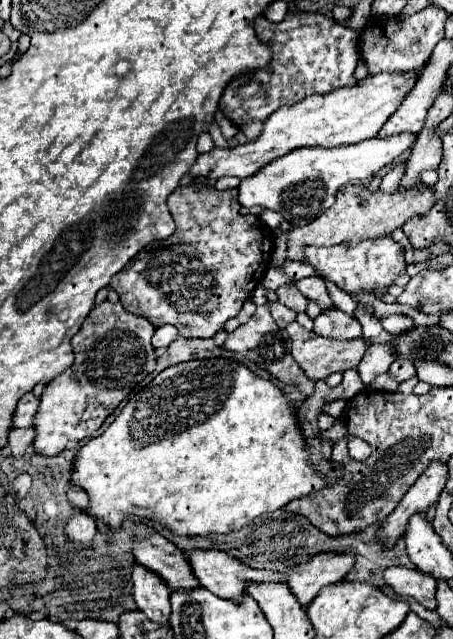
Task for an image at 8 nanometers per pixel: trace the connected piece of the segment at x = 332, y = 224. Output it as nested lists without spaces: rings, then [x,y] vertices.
[[[345,185],[339,189],[335,205],[329,207],[323,215],[319,215],[315,221],[295,229],[289,235],[289,247],[287,257],[293,261],[301,261],[303,253],[301,249],[305,245],[319,245],[329,247],[343,241],[359,241],[359,239],[377,239],[387,237],[393,229],[401,227],[407,219],[425,215],[435,205],[435,191],[431,185],[425,187],[411,187],[411,191],[395,191],[385,193],[383,189],[369,191],[365,185]]]

